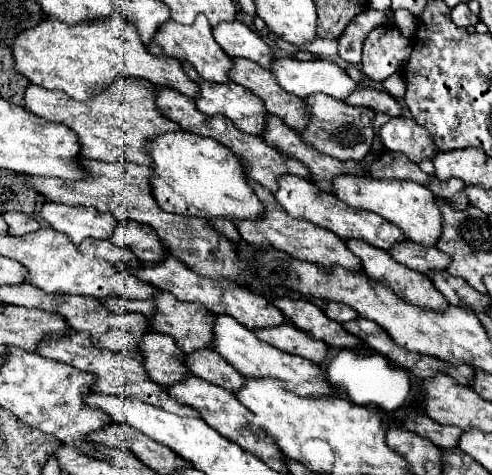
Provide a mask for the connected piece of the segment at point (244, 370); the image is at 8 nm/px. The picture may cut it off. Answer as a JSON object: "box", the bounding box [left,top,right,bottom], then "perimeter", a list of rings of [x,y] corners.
{"box":[211,314,335,396],"perimeter":[[[219,314],[215,318],[211,346],[245,378],[265,378],[265,376],[279,378],[279,380],[285,380],[285,386],[289,390],[299,392],[299,396],[323,396],[323,394],[331,396],[331,394],[335,394],[331,384],[327,384],[325,372],[321,372],[321,368],[317,364],[309,362],[307,358],[295,356],[295,354],[285,354],[285,352],[265,344],[253,332],[249,332],[243,324],[237,324],[237,320],[233,320],[231,316]]]}

